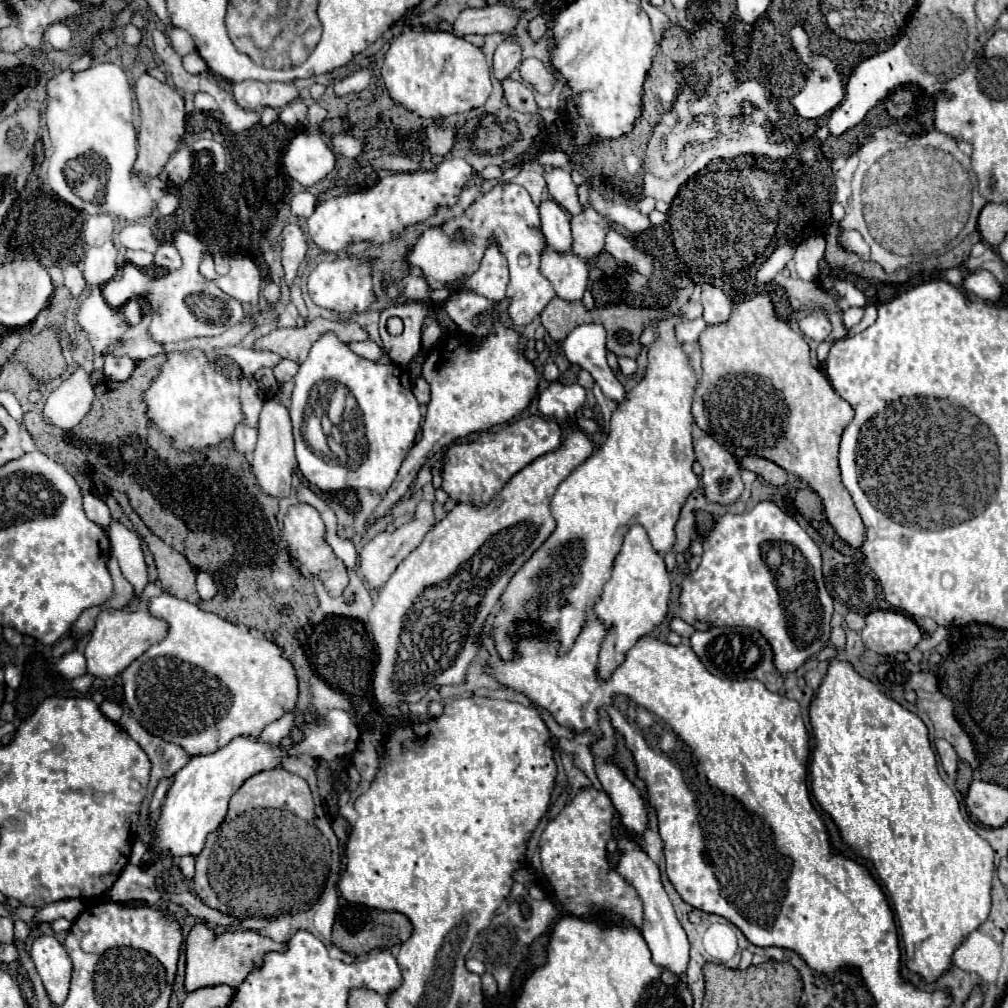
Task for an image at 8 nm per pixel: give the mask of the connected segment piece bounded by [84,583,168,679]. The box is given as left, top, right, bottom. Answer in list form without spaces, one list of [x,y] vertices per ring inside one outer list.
[[[148,583],[140,603],[136,603],[136,599],[132,599],[132,603],[122,611],[102,611],[100,613],[96,627],[94,627],[94,631],[86,643],[86,649],[84,649],[86,667],[88,667],[88,673],[92,677],[114,679],[134,659],[138,659],[150,645],[160,643],[164,639],[168,625],[164,625],[164,621],[160,621],[148,613],[148,599],[154,597],[156,593],[162,593],[162,589],[156,583]]]

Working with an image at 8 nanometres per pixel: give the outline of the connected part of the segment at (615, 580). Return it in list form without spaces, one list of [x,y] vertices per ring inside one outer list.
[[[640,525],[630,527],[630,531],[624,537],[622,551],[616,557],[612,577],[602,591],[600,603],[596,603],[594,607],[596,619],[606,629],[596,667],[596,675],[600,679],[608,679],[612,671],[626,659],[626,651],[632,649],[640,637],[646,637],[650,631],[656,629],[656,625],[664,621],[668,611],[668,597],[670,575],[666,571],[664,559],[658,553],[654,553],[648,535]]]

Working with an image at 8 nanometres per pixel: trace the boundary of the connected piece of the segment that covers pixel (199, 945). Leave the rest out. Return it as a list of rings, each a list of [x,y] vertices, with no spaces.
[[[204,921],[196,923],[186,937],[186,977],[184,989],[188,993],[198,991],[202,987],[228,985],[238,989],[252,969],[262,967],[264,955],[272,951],[286,951],[286,943],[276,943],[270,937],[258,931],[226,931],[214,933],[214,929],[206,927]]]

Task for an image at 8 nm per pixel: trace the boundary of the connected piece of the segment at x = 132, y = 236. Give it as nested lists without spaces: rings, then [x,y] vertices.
[[[132,223],[124,227],[118,235],[126,249],[144,249],[148,253],[156,253],[158,243],[152,235],[152,229],[146,223]]]

